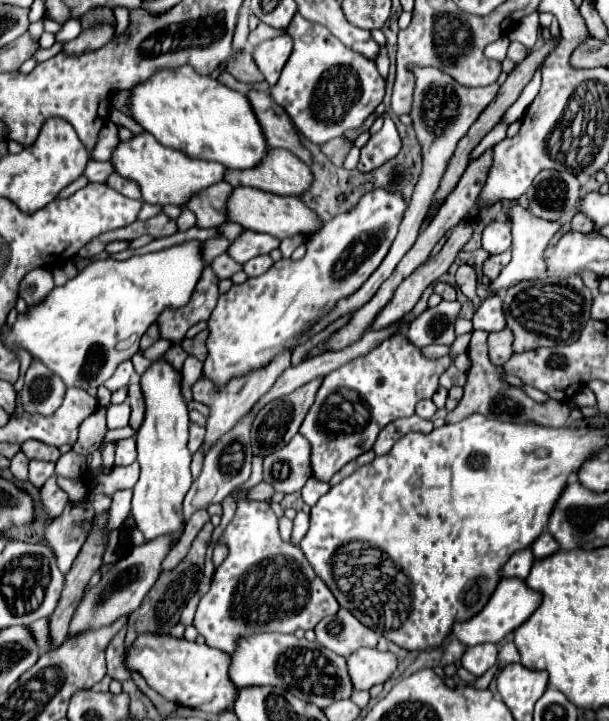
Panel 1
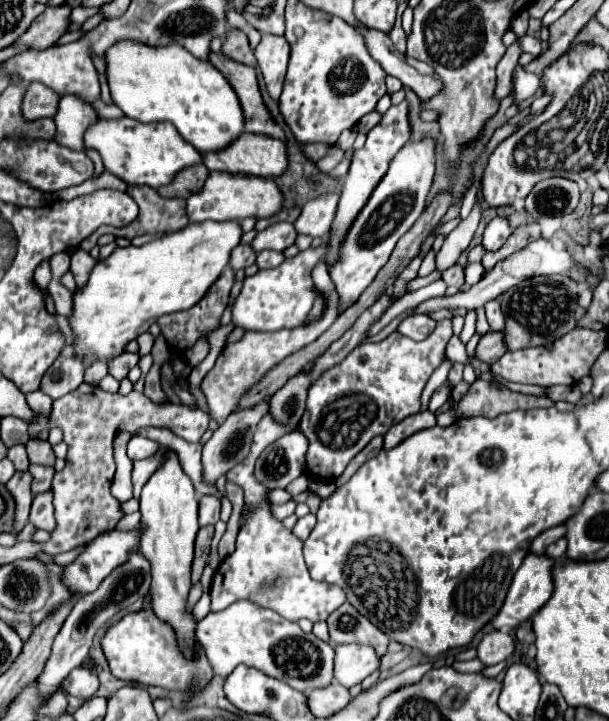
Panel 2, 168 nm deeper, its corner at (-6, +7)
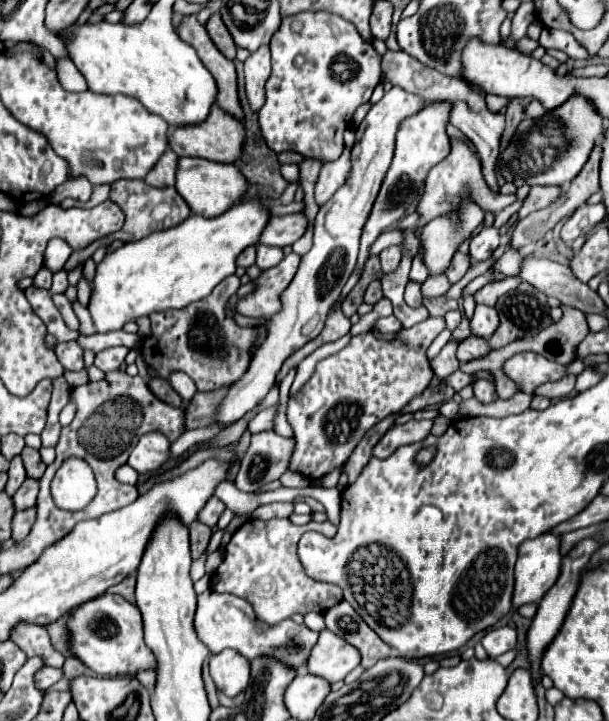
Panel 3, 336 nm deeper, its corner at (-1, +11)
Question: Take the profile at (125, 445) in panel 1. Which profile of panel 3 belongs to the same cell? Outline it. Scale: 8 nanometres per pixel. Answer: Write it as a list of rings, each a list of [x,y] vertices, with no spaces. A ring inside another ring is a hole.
[[[146,433],[130,453],[128,465],[140,475],[144,475],[162,467],[168,459],[170,459],[170,441],[162,433]]]

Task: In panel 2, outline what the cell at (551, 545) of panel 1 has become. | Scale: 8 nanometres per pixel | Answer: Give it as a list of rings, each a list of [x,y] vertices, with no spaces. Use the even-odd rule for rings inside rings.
[[[561,537],[559,541],[555,541],[555,543],[551,543],[551,545],[547,547],[545,555],[547,555],[549,559],[557,561],[557,557],[563,557],[563,555],[565,555],[565,551],[567,551],[567,539],[565,539],[565,537]]]

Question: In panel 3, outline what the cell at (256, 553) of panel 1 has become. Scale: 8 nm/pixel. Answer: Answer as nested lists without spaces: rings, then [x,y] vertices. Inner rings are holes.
[[[248,519],[238,527],[230,543],[226,545],[226,559],[212,575],[212,589],[218,593],[232,593],[246,599],[254,607],[258,621],[270,627],[278,625],[294,613],[326,613],[326,609],[342,601],[342,589],[332,583],[314,581],[302,569],[296,547],[306,531],[318,531],[326,537],[336,535],[336,527],[330,521],[294,525],[290,519]]]

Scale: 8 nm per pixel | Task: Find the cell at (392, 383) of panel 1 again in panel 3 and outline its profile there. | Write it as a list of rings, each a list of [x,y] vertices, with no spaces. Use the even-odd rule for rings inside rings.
[[[436,317],[412,329],[402,329],[394,341],[382,341],[372,333],[362,333],[352,337],[342,351],[318,361],[314,375],[290,397],[286,407],[286,419],[296,439],[290,469],[312,481],[324,477],[348,461],[370,427],[420,395],[432,381],[426,349],[444,327],[444,317]]]

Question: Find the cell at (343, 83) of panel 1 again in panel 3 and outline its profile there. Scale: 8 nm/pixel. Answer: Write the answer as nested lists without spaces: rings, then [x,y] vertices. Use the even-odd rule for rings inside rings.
[[[302,11],[294,17],[284,17],[270,41],[270,51],[272,75],[266,81],[266,103],[258,111],[258,125],[266,145],[274,149],[274,153],[294,151],[304,159],[316,159],[320,163],[338,159],[344,149],[342,133],[348,127],[348,117],[356,107],[368,103],[380,81],[380,55],[372,45],[362,41],[354,23],[330,11]]]

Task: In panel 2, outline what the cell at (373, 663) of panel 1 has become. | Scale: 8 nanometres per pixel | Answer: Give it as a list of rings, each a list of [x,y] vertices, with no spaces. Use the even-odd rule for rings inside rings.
[[[339,645],[335,647],[335,679],[353,687],[381,667],[381,657],[369,645]]]

